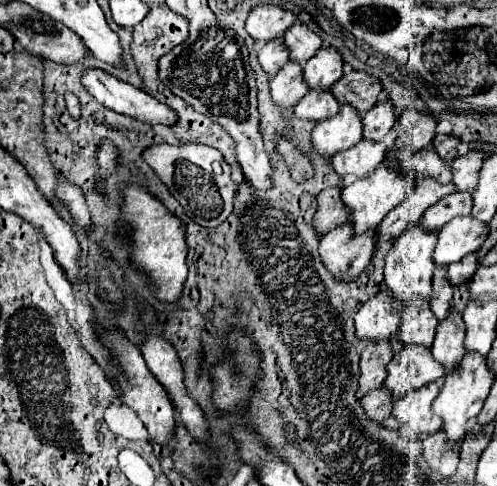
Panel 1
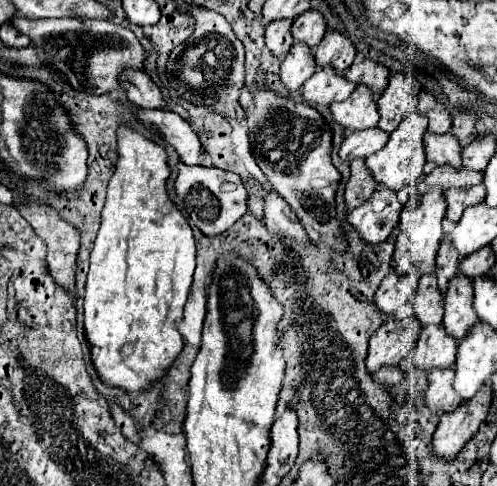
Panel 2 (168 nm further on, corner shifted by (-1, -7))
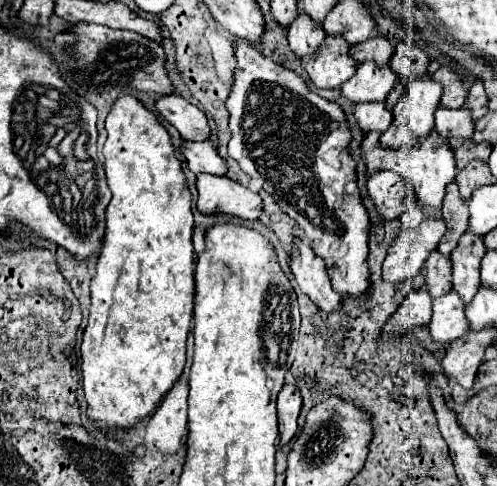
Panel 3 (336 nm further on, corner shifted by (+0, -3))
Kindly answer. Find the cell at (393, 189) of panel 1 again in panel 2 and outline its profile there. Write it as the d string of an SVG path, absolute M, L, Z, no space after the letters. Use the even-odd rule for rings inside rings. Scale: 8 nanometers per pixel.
M413 112L407 116L395 132L391 132L389 142L375 154L365 158L367 168L373 172L373 178L379 182L379 186L393 188L395 192L403 190L405 186L417 182L423 174L423 164L425 164L425 148L423 148L423 134L427 132L427 116Z

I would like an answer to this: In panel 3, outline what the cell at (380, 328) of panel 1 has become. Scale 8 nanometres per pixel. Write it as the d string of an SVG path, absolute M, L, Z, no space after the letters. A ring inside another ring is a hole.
M436 216L436 220L426 218L418 228L402 230L382 264L382 278L390 284L402 284L420 274L424 262L436 250L444 232L446 224L442 216Z

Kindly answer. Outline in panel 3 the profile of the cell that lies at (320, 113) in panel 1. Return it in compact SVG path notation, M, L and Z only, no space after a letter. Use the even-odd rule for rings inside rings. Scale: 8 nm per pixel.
M326 36L324 44L304 64L312 84L316 88L336 90L352 78L356 62L348 54L348 42L342 36Z

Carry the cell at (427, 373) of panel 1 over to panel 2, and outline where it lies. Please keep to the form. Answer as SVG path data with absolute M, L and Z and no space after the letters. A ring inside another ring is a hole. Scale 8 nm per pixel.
M443 322L429 324L421 330L421 338L411 354L411 364L417 368L437 368L453 366L457 354L457 340L449 336Z

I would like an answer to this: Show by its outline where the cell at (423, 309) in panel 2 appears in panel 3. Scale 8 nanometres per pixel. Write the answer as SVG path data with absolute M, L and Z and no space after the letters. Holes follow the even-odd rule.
M434 250L428 258L428 262L424 264L424 276L426 276L426 290L432 298L440 298L444 294L448 294L452 290L450 286L450 272L452 264L446 256L438 254L438 250Z

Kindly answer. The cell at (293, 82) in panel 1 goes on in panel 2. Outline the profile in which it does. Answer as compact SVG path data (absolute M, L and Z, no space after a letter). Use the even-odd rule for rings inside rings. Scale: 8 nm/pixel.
M293 42L285 60L281 62L281 80L287 90L301 90L303 82L315 72L315 56L305 42Z

